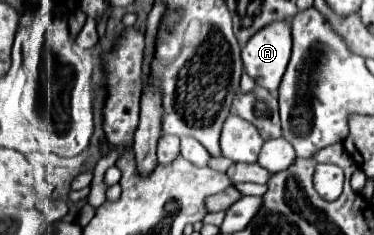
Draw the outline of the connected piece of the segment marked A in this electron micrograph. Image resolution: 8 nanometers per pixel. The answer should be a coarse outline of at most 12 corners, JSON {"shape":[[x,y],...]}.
{"shape":[[290,19],[260,29],[244,47],[246,73],[276,91],[292,53]]}

